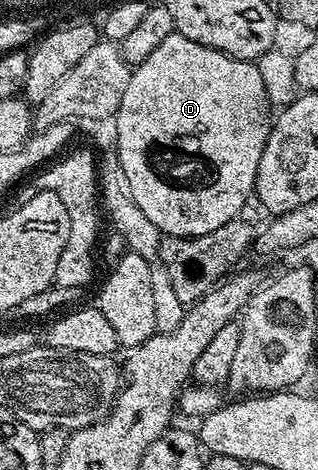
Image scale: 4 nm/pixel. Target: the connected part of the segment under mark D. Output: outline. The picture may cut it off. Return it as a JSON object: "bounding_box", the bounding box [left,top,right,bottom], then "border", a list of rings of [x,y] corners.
{"bounding_box":[113,31,272,237],"border":[[[177,31],[172,32],[143,62],[133,66],[128,83],[128,91],[124,91],[124,99],[120,103],[113,122],[114,129],[118,132],[116,144],[118,146],[118,158],[122,173],[126,177],[126,188],[130,190],[130,197],[156,223],[156,227],[163,235],[172,237],[195,237],[196,235],[208,235],[208,231],[216,231],[223,223],[235,220],[238,213],[246,205],[246,200],[251,200],[256,183],[256,171],[260,167],[260,155],[266,146],[266,140],[270,137],[272,128],[272,106],[266,99],[264,82],[260,80],[260,71],[257,64],[252,61],[241,61],[221,53],[219,49],[209,49],[192,39],[184,39]]]}

